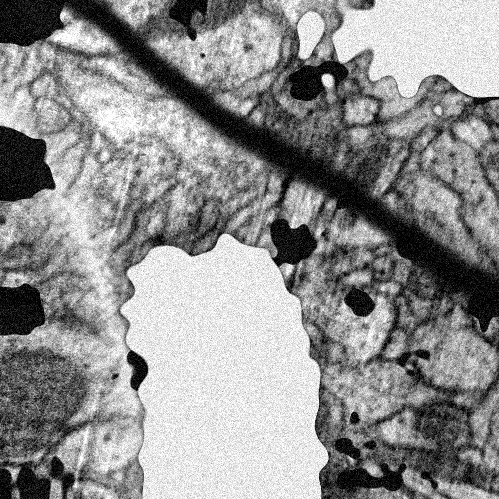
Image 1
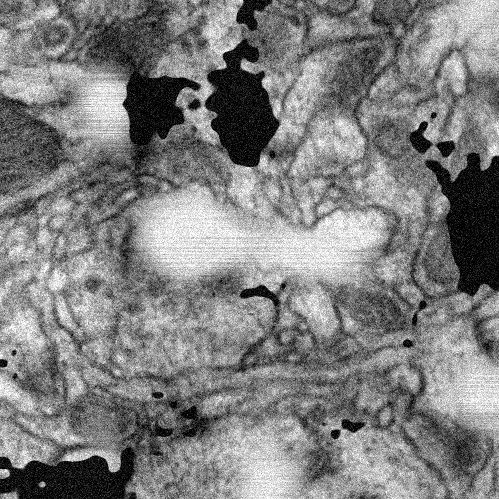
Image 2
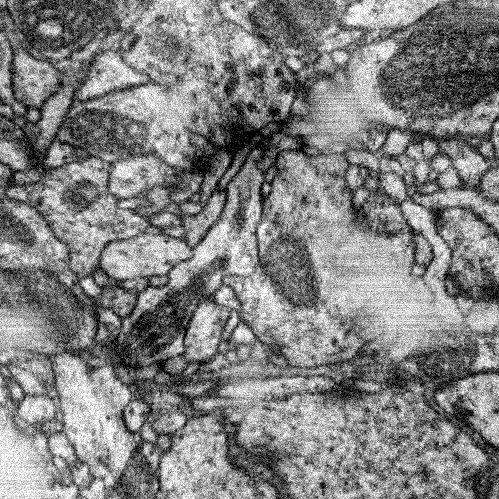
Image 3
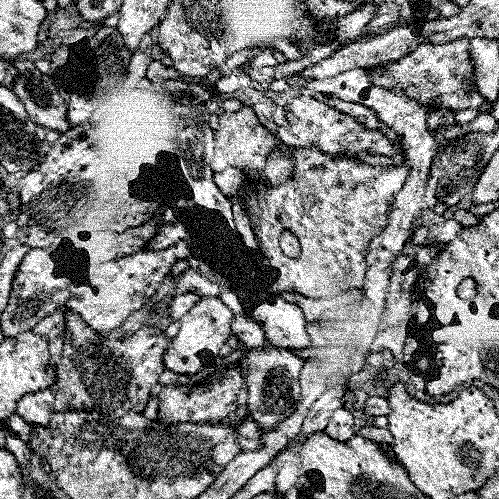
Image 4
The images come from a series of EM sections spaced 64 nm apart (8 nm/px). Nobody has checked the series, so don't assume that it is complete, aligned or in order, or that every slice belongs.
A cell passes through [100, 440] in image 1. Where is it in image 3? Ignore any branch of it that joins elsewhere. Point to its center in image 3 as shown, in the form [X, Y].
[396, 5]

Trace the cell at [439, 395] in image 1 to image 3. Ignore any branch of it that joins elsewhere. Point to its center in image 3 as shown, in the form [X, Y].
[138, 121]

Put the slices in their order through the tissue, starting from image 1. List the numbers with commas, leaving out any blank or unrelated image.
1, 4, 2, 3

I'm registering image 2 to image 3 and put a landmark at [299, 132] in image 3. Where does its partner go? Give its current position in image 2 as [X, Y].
[173, 164]

